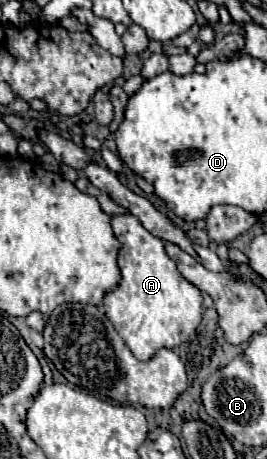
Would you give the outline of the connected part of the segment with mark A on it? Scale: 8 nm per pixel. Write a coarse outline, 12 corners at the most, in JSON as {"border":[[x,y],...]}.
{"border":[[130,213],[106,317],[140,361],[202,321],[202,293]]}

